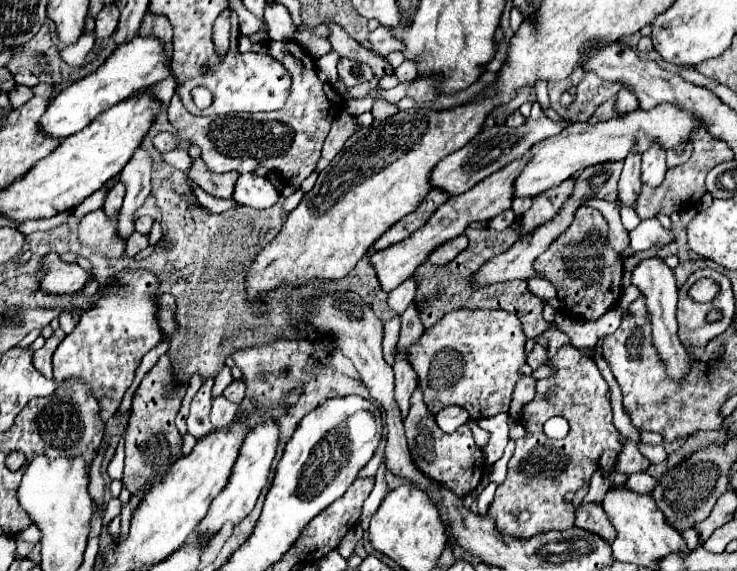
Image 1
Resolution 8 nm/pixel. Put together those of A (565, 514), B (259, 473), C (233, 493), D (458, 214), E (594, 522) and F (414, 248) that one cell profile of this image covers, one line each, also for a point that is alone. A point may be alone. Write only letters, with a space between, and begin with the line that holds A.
A
B C
D F
E

